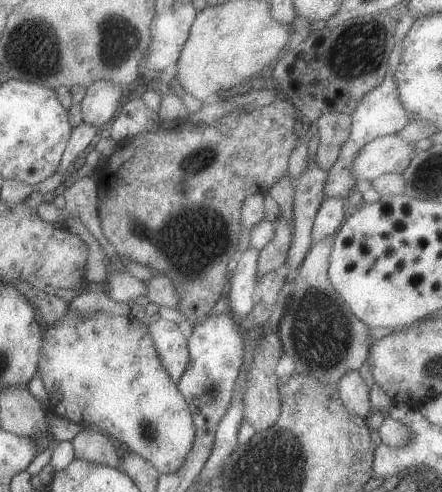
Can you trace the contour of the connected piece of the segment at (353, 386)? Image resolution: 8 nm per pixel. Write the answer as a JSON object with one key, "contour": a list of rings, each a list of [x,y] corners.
{"contour":[[[357,371],[344,374],[338,382],[340,401],[349,414],[366,420],[373,407],[369,399],[370,391]]]}

